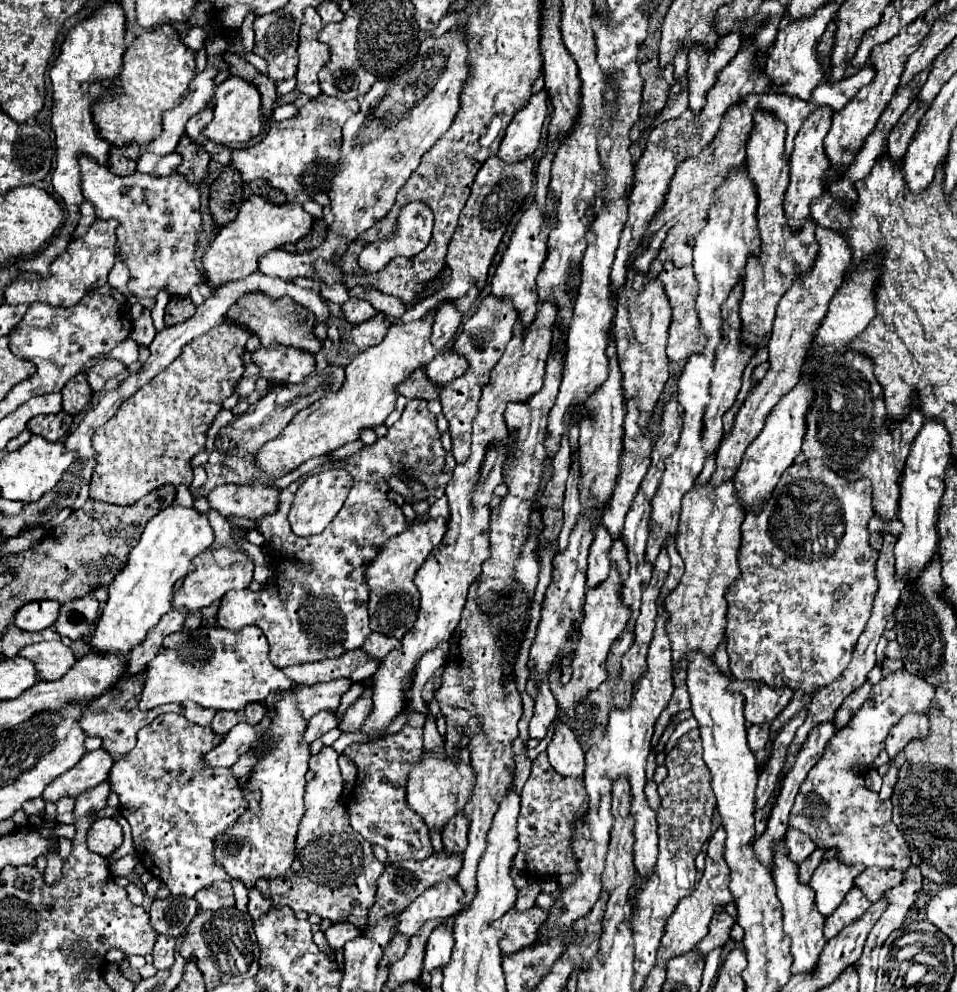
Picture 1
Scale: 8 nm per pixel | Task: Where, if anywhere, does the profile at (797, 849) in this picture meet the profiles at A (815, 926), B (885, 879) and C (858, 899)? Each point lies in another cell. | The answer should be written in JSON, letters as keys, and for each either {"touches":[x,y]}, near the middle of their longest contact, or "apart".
{"A":{"touches":[787,852]},"B":"apart","C":"apart"}

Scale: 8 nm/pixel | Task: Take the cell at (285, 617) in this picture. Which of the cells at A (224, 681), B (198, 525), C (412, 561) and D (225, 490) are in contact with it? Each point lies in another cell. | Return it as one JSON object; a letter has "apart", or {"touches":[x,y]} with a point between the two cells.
{"A":{"touches":[263,635]},"B":"apart","C":{"touches":[377,554]},"D":{"touches":[274,511]}}

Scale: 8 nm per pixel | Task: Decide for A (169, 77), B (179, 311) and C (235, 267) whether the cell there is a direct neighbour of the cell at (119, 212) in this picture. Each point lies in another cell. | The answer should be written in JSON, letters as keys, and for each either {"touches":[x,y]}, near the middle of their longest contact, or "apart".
{"A":{"touches":[117,174]},"B":{"touches":[180,295]},"C":{"touches":[204,276]}}

